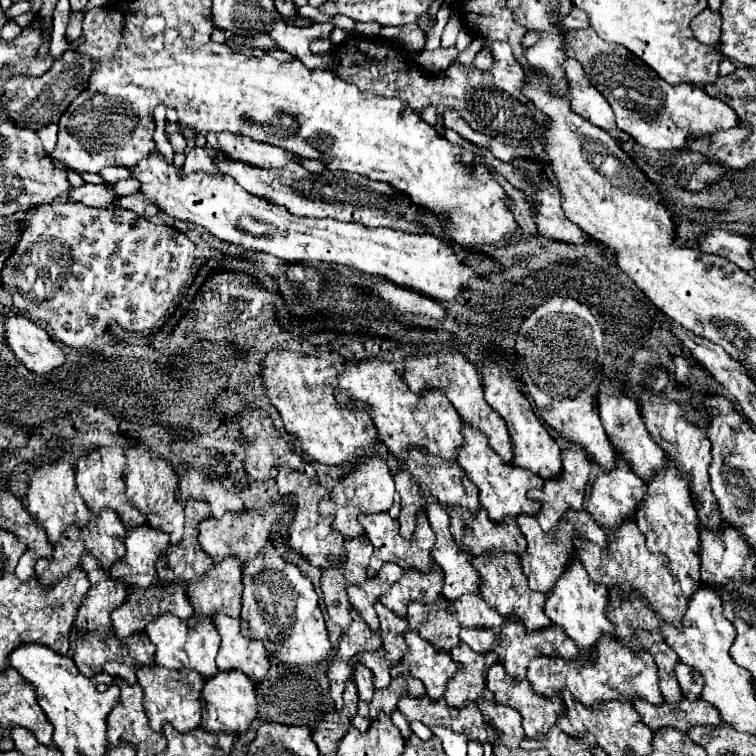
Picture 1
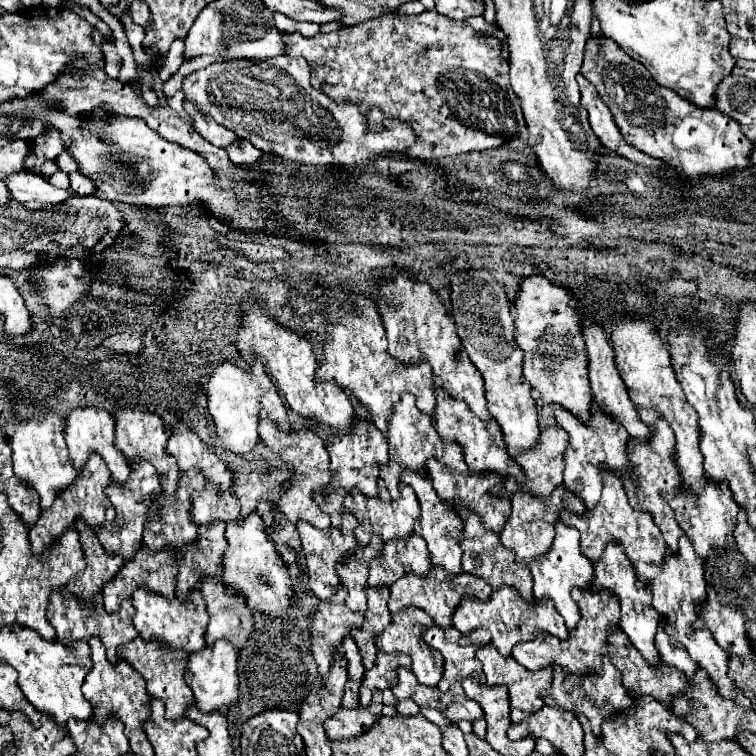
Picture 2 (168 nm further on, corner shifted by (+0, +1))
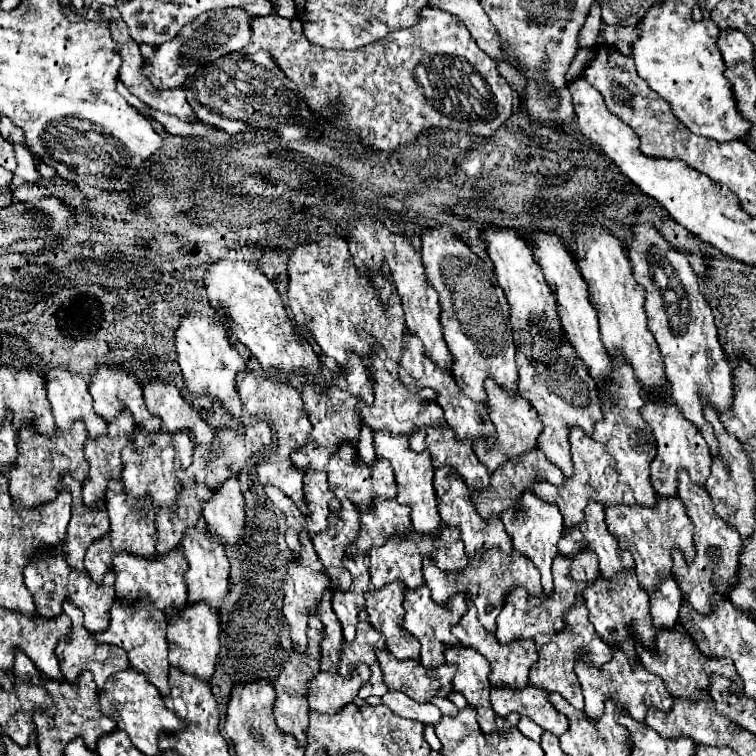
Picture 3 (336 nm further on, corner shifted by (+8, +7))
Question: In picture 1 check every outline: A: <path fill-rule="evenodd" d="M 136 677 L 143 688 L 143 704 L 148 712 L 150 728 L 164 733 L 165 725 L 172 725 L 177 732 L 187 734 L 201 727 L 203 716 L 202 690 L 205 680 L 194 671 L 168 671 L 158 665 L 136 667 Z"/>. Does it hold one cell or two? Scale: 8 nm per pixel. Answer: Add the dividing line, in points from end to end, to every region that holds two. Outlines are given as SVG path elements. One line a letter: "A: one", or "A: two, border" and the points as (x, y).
A: one

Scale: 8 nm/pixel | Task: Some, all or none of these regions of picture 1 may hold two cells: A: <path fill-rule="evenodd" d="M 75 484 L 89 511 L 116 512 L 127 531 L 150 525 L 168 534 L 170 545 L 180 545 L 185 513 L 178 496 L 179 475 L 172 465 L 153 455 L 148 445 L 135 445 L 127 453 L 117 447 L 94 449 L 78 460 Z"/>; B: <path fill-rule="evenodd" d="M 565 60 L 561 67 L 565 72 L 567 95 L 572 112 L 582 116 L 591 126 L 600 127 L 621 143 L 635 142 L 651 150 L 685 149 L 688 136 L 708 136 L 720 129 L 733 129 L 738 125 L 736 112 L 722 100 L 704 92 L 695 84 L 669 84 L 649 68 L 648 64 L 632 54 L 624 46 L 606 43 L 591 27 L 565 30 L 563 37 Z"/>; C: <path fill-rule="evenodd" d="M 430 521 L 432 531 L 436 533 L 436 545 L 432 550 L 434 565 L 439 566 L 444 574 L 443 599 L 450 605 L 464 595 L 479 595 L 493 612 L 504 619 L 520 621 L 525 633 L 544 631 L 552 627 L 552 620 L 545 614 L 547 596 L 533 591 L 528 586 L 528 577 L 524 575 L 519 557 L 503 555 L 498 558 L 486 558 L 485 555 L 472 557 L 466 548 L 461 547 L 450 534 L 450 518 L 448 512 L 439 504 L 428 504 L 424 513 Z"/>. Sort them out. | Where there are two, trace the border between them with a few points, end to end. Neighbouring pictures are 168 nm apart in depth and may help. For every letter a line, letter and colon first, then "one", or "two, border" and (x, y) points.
A: two, border (125, 453), (125, 495), (146, 517), (147, 524)
B: two, border (567, 57), (573, 57), (581, 65), (584, 75), (611, 108), (615, 124), (631, 141)
C: two, border (473, 557), (472, 562), (482, 578), (479, 594)

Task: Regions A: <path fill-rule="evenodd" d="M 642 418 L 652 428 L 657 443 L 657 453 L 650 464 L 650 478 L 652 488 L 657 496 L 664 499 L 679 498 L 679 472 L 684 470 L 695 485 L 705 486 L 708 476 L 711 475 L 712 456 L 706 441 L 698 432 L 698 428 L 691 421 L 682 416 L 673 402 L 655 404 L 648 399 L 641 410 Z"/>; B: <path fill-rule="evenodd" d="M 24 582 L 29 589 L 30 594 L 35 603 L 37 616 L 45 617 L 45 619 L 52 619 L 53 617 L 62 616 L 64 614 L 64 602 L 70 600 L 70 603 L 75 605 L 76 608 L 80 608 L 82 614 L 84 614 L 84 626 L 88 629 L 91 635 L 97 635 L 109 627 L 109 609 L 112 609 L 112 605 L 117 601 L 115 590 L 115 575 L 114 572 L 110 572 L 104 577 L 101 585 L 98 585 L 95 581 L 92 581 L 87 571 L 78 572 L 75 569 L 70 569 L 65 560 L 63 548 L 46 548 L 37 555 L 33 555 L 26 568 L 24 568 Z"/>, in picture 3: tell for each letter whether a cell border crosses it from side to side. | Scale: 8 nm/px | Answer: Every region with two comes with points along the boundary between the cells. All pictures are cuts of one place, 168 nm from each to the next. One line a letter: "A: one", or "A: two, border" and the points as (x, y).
A: one
B: one

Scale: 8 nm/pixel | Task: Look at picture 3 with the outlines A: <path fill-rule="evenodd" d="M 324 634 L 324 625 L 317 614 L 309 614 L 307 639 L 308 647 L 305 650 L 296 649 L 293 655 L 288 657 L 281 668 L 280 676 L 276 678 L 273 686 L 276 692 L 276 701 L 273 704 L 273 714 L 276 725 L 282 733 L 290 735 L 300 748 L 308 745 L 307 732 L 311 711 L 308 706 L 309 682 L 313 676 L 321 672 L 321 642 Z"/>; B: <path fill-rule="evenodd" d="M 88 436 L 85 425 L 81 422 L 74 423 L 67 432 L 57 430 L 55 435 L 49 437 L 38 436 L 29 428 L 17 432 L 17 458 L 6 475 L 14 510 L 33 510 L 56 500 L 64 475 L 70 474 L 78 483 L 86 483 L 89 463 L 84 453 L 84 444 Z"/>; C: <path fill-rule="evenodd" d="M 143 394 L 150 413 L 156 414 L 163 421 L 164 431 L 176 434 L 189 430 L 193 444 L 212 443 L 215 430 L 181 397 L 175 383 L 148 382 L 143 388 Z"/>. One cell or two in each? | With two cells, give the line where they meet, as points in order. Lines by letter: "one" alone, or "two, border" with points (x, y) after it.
A: one
B: one
C: one

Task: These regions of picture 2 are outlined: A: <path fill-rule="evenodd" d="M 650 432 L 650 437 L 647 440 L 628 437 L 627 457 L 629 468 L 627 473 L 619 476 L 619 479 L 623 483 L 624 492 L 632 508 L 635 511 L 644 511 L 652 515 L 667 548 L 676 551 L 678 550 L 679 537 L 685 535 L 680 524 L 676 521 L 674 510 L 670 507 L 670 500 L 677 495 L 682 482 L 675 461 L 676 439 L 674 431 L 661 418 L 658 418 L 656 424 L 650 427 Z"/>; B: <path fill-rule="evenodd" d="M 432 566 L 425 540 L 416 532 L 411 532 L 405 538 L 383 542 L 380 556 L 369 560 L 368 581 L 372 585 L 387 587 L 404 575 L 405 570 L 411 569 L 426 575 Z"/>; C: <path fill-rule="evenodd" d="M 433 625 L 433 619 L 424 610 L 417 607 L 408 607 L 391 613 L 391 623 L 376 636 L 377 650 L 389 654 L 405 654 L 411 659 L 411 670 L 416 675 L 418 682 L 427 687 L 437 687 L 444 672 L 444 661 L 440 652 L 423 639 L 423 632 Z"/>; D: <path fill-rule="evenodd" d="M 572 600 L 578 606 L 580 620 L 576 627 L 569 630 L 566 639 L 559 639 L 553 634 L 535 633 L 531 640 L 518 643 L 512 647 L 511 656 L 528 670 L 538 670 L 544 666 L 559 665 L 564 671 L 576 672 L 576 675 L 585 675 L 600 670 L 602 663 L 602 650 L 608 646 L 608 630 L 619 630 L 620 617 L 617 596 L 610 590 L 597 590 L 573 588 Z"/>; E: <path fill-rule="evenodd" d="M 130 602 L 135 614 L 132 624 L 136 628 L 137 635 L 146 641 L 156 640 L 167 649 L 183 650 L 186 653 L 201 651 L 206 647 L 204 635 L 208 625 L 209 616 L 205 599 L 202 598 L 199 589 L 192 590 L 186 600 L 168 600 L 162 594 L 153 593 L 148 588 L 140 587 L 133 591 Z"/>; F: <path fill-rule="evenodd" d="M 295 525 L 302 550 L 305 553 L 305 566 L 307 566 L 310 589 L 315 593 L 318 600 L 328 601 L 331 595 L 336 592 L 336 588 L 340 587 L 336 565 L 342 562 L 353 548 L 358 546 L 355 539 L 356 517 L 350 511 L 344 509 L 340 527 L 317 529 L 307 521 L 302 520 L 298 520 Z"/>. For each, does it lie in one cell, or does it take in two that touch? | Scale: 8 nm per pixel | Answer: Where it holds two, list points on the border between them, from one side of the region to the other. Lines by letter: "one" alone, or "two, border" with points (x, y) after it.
A: one
B: one
C: one
D: one
E: one
F: one

